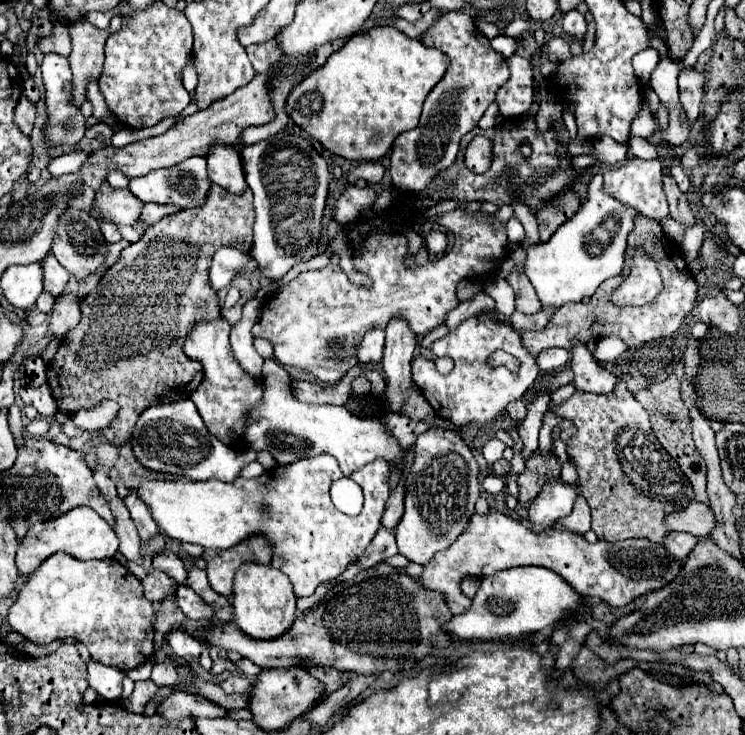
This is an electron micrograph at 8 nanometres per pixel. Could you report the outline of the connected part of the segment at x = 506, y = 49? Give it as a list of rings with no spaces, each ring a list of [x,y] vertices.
[[[497,36],[491,40],[491,46],[503,54],[505,58],[511,58],[515,54],[515,50],[519,48],[519,40],[517,38],[511,38],[511,36]]]

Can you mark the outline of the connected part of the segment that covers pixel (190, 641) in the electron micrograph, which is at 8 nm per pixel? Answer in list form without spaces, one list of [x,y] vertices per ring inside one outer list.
[[[177,628],[173,632],[167,634],[167,642],[171,646],[171,652],[187,662],[199,662],[201,658],[201,652],[205,648],[205,644],[197,638],[193,638],[189,632]]]

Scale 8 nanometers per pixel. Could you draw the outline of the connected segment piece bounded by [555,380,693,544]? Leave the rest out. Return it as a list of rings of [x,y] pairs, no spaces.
[[[619,380],[609,394],[575,392],[555,408],[555,414],[575,422],[577,434],[569,438],[567,452],[577,464],[581,496],[591,506],[591,530],[597,538],[605,542],[647,538],[661,544],[667,536],[663,516],[685,508],[693,500],[693,488],[657,442],[647,412],[637,404],[625,382]]]

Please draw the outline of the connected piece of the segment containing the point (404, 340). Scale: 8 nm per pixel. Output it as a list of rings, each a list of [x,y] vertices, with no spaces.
[[[395,318],[387,324],[385,328],[385,354],[383,354],[383,370],[385,370],[385,382],[387,382],[387,390],[383,394],[383,398],[387,400],[387,408],[391,412],[397,412],[401,408],[407,410],[407,416],[411,420],[421,420],[425,414],[431,412],[431,406],[427,404],[427,400],[421,396],[421,392],[411,390],[413,386],[413,378],[411,378],[411,360],[415,356],[415,348],[417,348],[417,336],[411,332],[409,324],[403,318]]]

